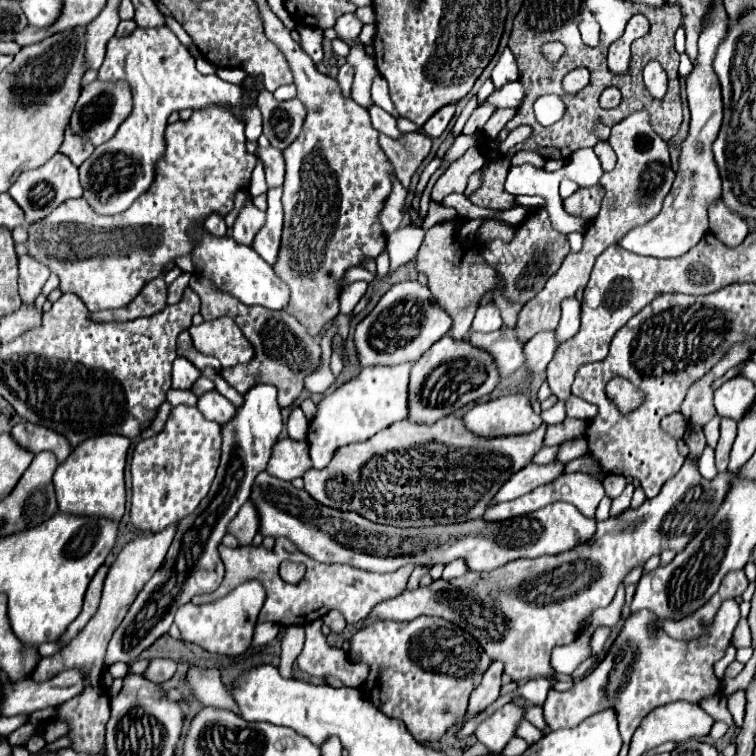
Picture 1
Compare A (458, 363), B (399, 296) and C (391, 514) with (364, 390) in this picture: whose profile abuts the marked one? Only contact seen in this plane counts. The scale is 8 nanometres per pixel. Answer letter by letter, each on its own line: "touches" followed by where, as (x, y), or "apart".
A: touches (408, 390)
B: touches (387, 364)
C: touches (358, 442)

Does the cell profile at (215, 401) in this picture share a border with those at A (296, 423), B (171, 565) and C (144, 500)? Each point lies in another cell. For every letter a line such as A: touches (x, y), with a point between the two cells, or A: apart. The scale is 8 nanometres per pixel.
A: apart
B: touches (231, 420)
C: touches (206, 417)

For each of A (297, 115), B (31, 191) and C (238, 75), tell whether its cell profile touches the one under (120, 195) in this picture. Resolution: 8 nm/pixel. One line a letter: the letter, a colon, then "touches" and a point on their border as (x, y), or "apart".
A: touches (262, 117)
B: touches (80, 182)
C: touches (227, 81)

